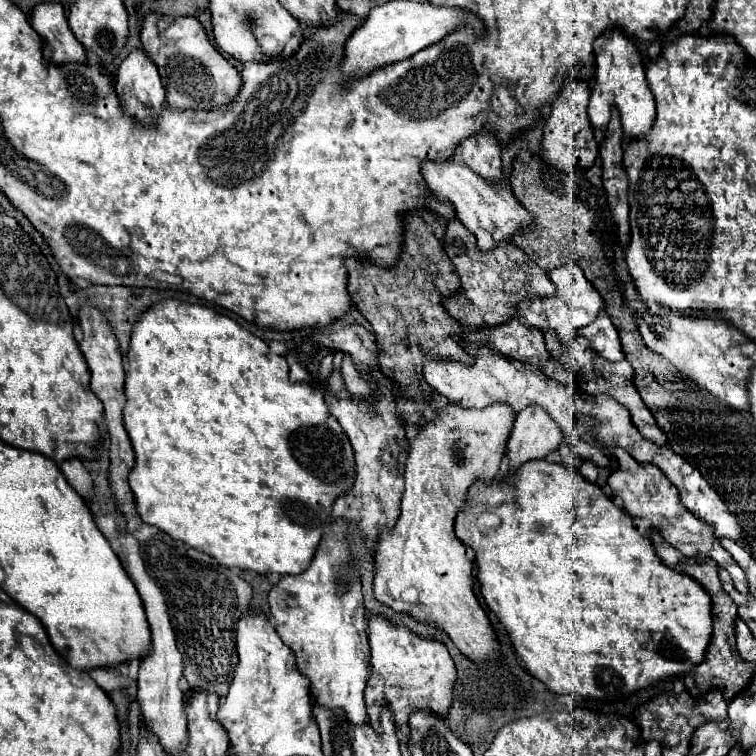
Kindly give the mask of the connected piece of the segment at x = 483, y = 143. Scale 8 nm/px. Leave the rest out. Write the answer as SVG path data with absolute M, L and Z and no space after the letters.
M489 131L465 139L453 155L455 163L469 165L471 171L481 175L487 183L501 181L501 147Z

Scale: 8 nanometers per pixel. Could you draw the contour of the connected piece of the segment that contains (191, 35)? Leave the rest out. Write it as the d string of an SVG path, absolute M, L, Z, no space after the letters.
M147 15L141 29L141 43L149 59L159 69L169 109L213 111L213 107L229 105L239 95L239 71L211 45L205 29L195 17Z

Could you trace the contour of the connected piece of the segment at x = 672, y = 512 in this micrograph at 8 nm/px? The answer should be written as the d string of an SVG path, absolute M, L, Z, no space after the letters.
M613 449L613 453L617 455L617 461L619 461L619 469L613 471L607 479L607 485L611 489L613 499L621 501L621 507L629 515L649 519L655 525L655 529L661 533L661 537L667 543L671 543L673 547L677 547L681 553L685 553L687 557L715 559L721 567L731 569L731 577L733 577L737 591L747 595L749 593L749 581L747 581L745 571L737 565L737 561L731 557L731 553L727 553L721 547L719 537L713 535L713 525L697 519L691 511L687 511L687 507L679 499L677 487L665 477L665 473L653 465L639 465L627 451Z

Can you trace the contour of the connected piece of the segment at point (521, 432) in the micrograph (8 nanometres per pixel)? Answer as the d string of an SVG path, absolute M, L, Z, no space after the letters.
M537 405L523 409L515 417L513 431L507 439L509 473L519 469L531 459L545 459L563 441L557 423Z

